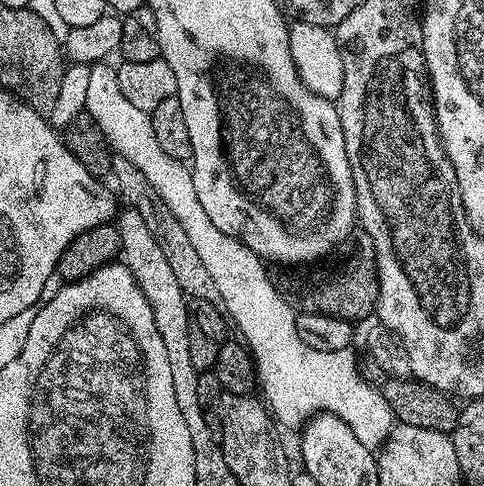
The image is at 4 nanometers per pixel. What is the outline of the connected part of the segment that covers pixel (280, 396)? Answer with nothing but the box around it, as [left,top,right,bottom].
[85,61,395,451]

